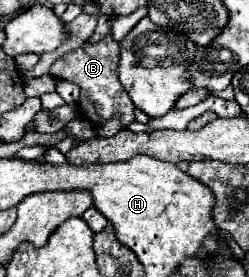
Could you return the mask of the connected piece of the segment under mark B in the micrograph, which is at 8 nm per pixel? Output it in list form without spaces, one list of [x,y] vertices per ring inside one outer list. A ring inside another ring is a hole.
[[[108,33],[98,43],[86,43],[80,49],[74,49],[74,51],[66,53],[64,57],[56,59],[50,67],[50,75],[80,85],[82,97],[78,101],[78,107],[80,107],[78,111],[90,123],[102,125],[102,123],[110,121],[114,115],[120,115],[120,125],[122,125],[122,129],[126,129],[134,121],[134,103],[130,101],[128,93],[118,83],[116,57],[112,57],[112,55],[118,55],[118,43],[114,41],[112,33]]]

